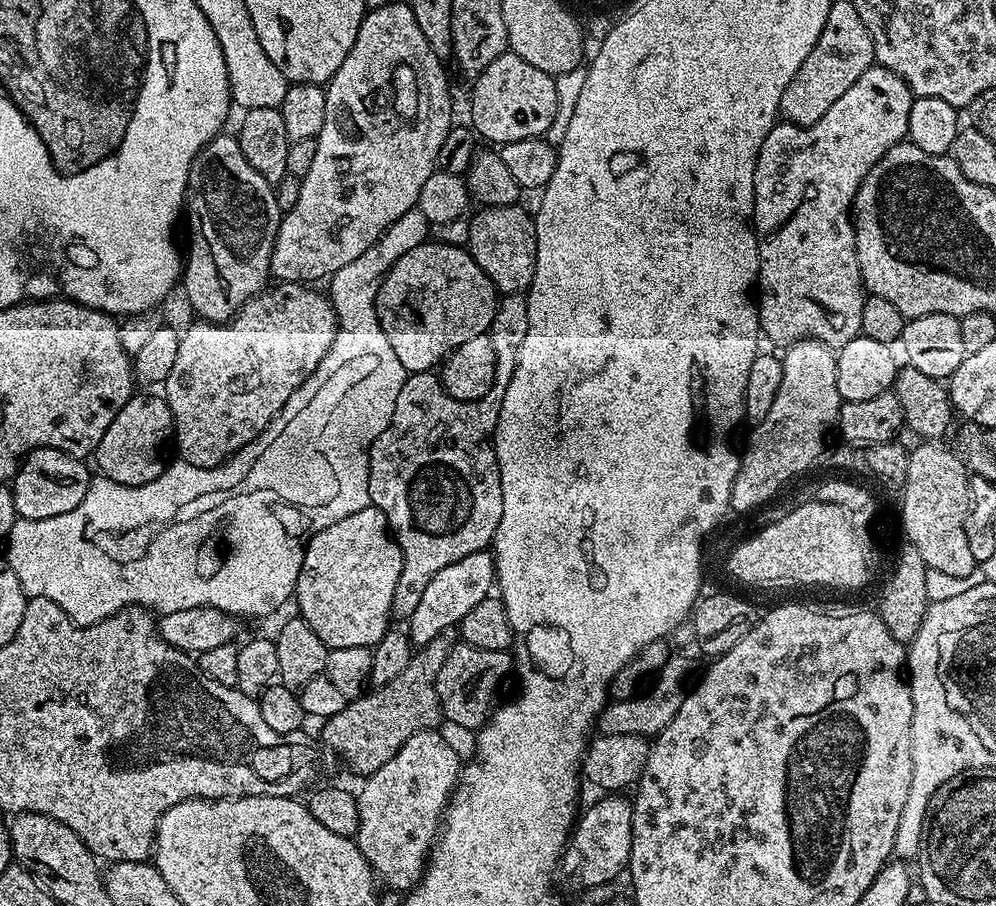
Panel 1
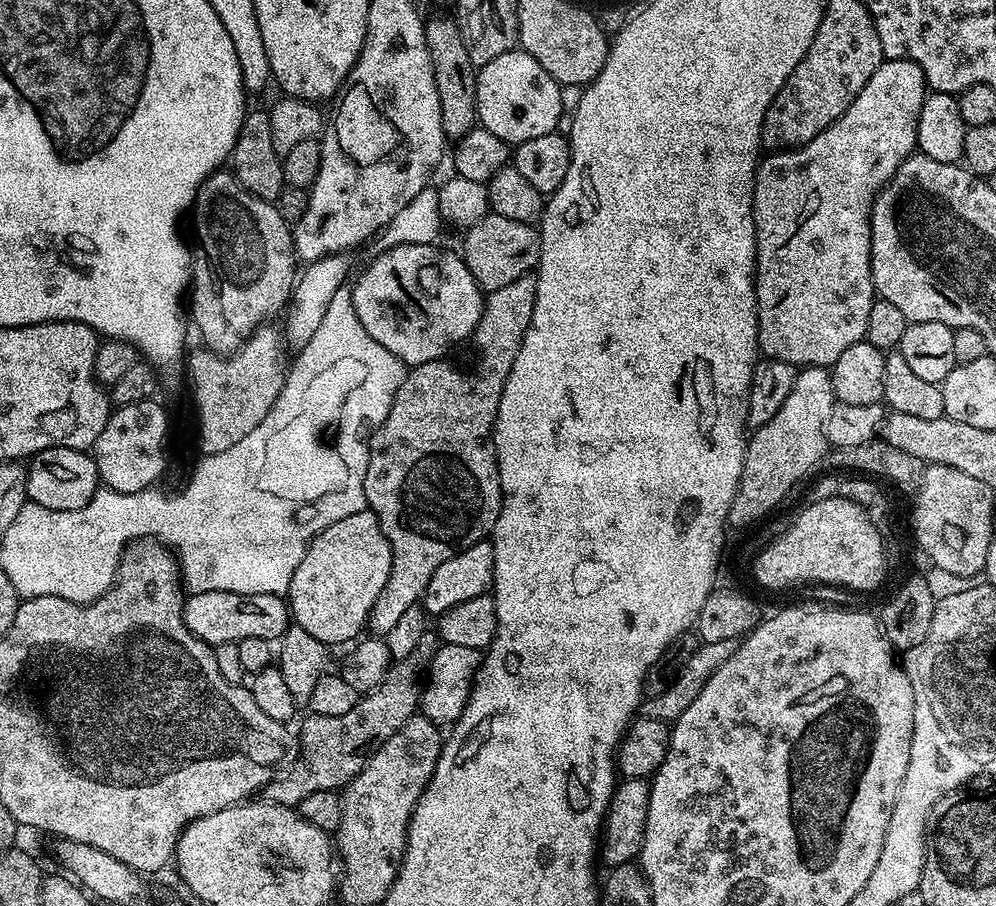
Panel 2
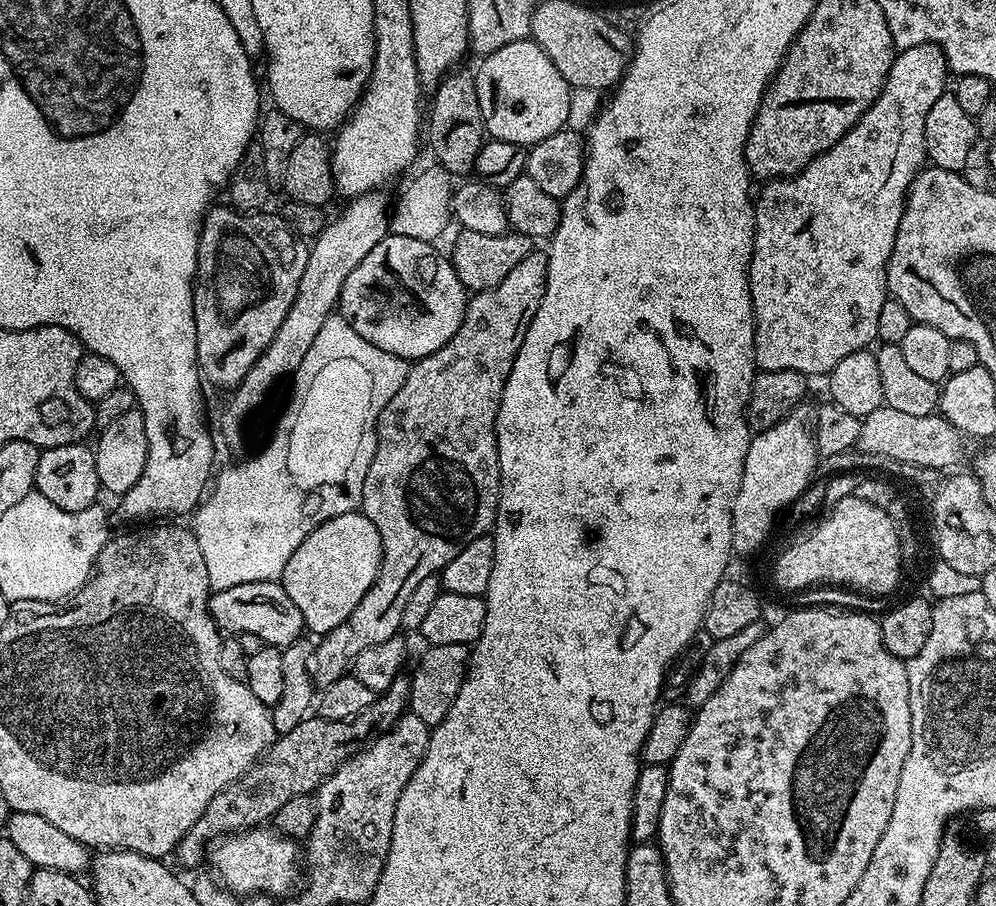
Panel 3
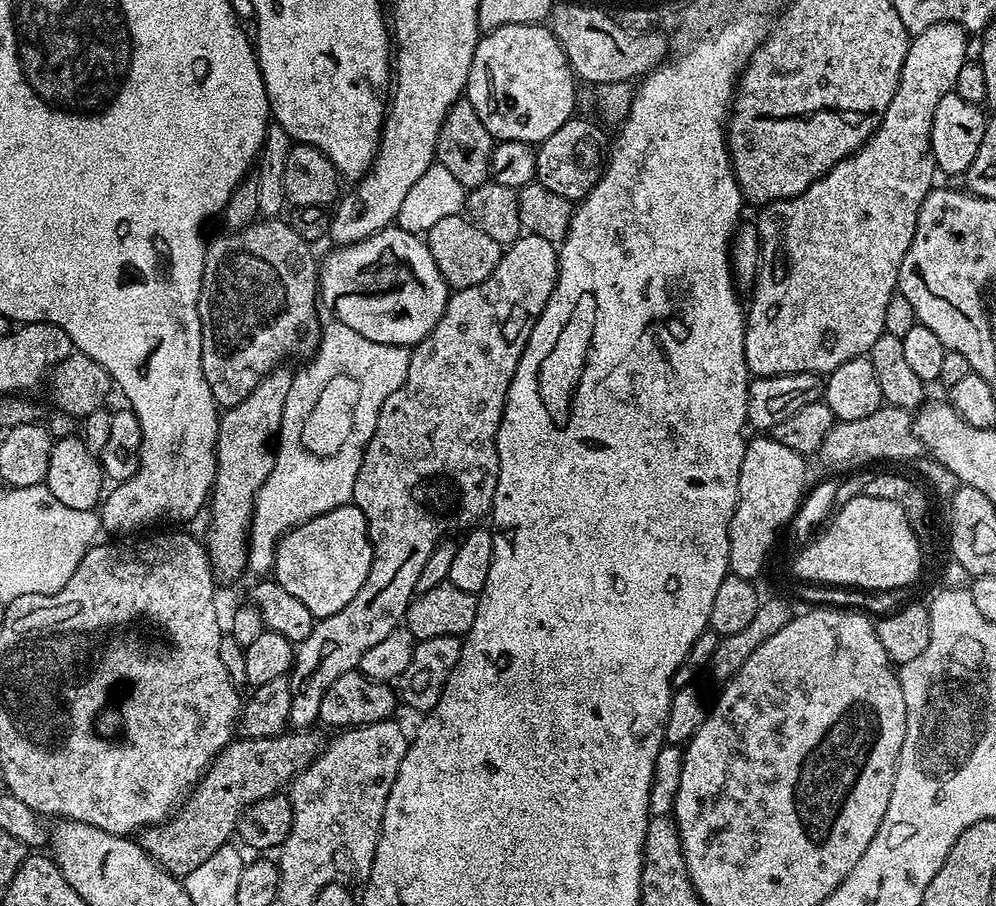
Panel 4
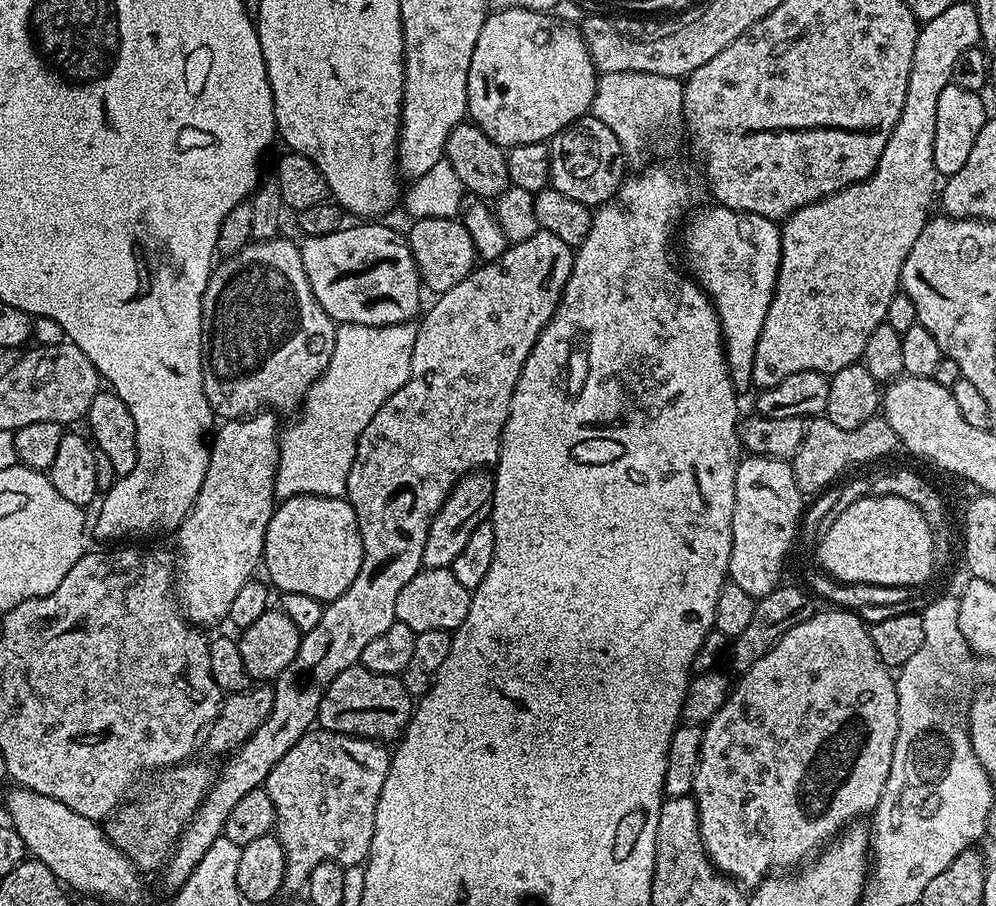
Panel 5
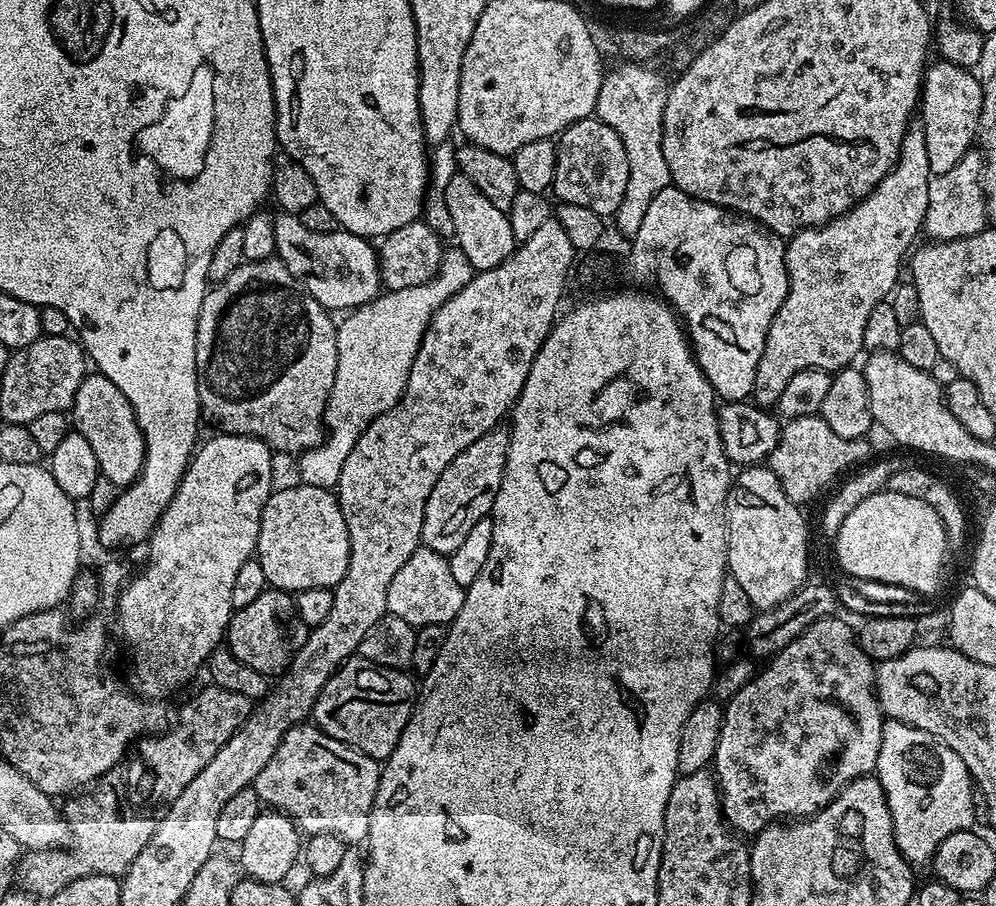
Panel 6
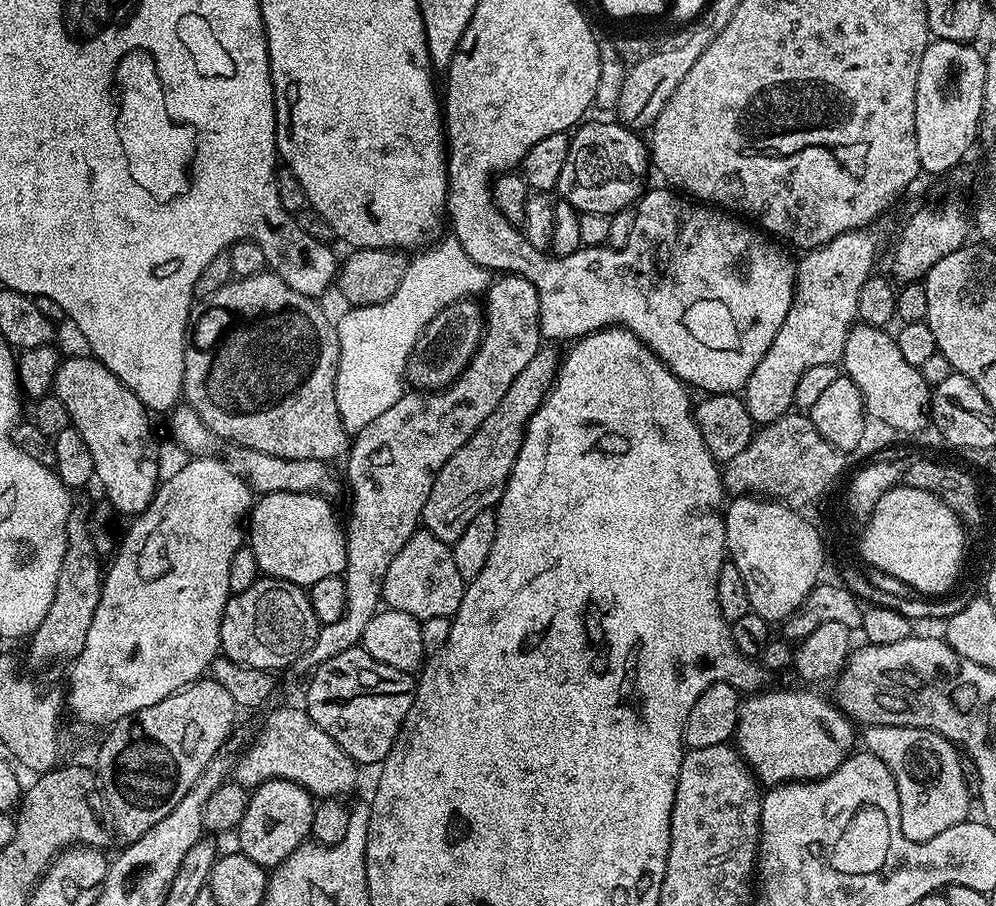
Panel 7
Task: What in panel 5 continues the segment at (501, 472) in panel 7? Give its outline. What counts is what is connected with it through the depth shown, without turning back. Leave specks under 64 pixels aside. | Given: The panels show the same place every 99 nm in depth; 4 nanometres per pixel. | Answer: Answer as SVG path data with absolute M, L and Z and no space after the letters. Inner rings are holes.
M484 470L469 472L468 475L457 480L446 502L436 511L430 522L426 546L422 550L420 559L423 567L451 568L454 558L458 558L458 554L470 539L470 534L474 534L476 527L491 517L495 485L495 479Z

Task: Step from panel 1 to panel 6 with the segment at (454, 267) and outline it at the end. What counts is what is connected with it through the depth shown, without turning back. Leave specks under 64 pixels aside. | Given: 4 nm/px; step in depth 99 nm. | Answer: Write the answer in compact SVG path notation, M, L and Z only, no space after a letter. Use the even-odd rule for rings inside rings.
M288 214L282 220L282 242L277 243L276 256L299 280L300 287L313 296L320 305L329 310L351 310L369 304L381 295L380 258L363 236L337 230L330 234L314 234L302 226L299 215Z

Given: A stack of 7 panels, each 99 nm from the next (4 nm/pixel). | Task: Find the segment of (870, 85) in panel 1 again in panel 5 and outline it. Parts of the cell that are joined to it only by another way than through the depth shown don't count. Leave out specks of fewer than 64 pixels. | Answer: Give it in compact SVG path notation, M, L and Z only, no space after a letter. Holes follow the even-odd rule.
M957 2L954 6L950 6L950 10L942 10L942 14L938 14L938 18L923 21L914 46L914 62L910 62L910 82L906 90L906 102L902 106L902 114L894 126L894 130L890 134L890 142L886 142L886 150L882 150L882 158L878 158L878 166L862 182L851 184L848 188L843 188L833 196L814 202L810 206L802 206L794 215L783 221L780 230L780 269L776 275L776 295L770 302L770 310L766 310L766 322L762 322L762 334L758 334L758 346L754 350L752 383L757 389L763 390L770 386L778 386L778 382L782 382L782 378L790 378L790 374L798 374L798 370L814 370L831 374L857 363L863 357L870 334L874 334L876 327L884 323L886 306L890 306L890 298L894 298L894 294L900 288L900 271L906 262L906 254L910 254L910 246L914 246L914 242L918 242L918 234L922 234L922 230L928 225L930 213L933 211L933 209L931 210L932 204L934 208L934 197L938 192L938 173L934 166L934 125L938 108L938 94L942 94L942 90L950 83L952 67L958 54L962 54L968 48L975 48L979 44L980 27L976 17L975 3Z

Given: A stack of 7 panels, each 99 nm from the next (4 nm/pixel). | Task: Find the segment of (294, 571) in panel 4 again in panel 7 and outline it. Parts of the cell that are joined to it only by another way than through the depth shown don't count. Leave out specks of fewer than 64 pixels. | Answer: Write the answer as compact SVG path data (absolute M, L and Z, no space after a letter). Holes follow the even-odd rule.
M265 492L253 503L246 536L263 575L310 586L322 578L340 576L348 567L345 529L324 500L314 492Z

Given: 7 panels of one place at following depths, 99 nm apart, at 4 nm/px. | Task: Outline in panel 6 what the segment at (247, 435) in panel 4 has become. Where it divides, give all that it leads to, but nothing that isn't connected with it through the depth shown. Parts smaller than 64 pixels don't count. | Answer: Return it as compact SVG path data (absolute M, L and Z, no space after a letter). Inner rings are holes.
M215 434L197 447L174 498L160 515L146 541L148 561L115 597L116 628L132 651L132 684L145 698L160 698L180 688L208 663L208 655L221 647L234 611L230 597L242 562L256 554L262 510L272 497L273 449L253 436Z

